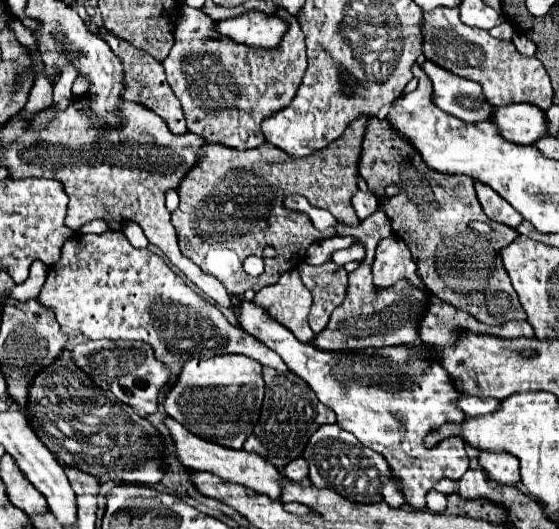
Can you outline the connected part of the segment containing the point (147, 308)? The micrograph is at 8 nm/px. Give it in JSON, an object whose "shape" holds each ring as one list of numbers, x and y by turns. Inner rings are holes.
{"shape":[[106,231,102,235,74,235,62,247,62,259,48,269,46,283,40,291,40,303,50,307,56,315,56,321,62,327,80,331,88,339,134,339,146,341,152,345,156,357,166,365,184,363,192,357,214,357,224,353,240,353,268,365,276,371,288,371,286,363,270,349,264,347,258,339,252,339,242,327,230,325,222,311,198,295,192,287,178,277,162,257,150,249,136,249,130,245,122,231]]}

